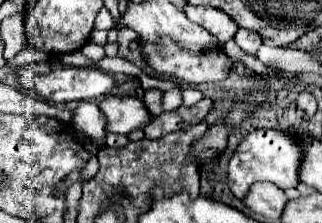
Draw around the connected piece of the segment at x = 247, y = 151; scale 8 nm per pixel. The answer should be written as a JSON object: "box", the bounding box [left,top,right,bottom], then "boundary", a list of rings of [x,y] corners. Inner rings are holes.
{"box":[229,129,303,199],"boundary":[[[257,129],[251,131],[235,149],[229,161],[229,187],[231,191],[243,199],[249,193],[249,187],[257,181],[271,181],[281,189],[297,187],[299,183],[299,167],[303,163],[303,139],[297,133],[283,129]]]}

